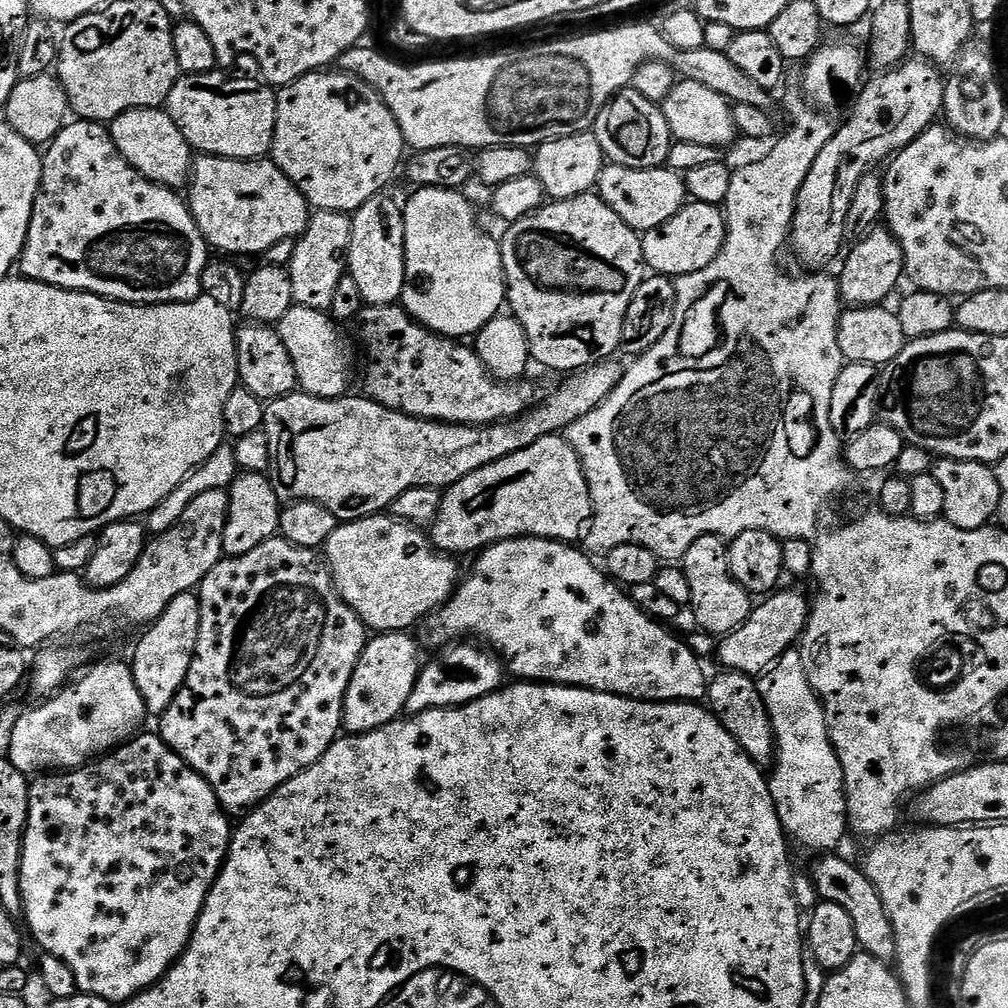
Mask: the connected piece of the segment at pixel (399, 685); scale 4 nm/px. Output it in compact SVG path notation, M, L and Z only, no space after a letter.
M381 632L369 639L362 650L362 658L358 658L358 666L354 666L354 678L350 678L350 686L344 699L343 731L348 734L373 732L382 726L401 719L406 702L410 698L410 690L414 690L417 678L420 677L422 659L416 640L408 632Z

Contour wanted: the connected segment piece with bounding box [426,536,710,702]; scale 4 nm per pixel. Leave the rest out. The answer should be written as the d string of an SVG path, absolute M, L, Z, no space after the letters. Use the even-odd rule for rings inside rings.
M523 536L522 538L514 538L513 540L503 540L502 542L498 542L497 544L492 544L490 547L484 549L483 552L479 553L475 557L476 565L472 568L472 576L465 575L463 579L459 581L458 587L455 592L452 593L451 598L445 602L441 608L436 609L435 612L432 613L431 616L427 617L426 625L428 624L428 632L433 636L434 639L437 640L438 643L447 645L449 642L447 640L452 640L455 636L464 636L460 638L476 638L472 636L481 636L484 640L489 640L490 643L493 644L491 647L495 649L498 653L505 669L509 673L512 672L516 675L515 679L520 682L547 682L549 684L567 684L573 688L589 688L590 690L594 690L595 692L609 692L610 694L614 694L615 696L629 696L631 700L642 700L645 702L700 702L705 699L708 695L708 685L709 685L709 677L704 677L704 668L702 665L701 657L697 656L695 652L692 651L691 648L688 647L687 643L683 639L679 640L676 636L671 636L670 633L667 632L665 625L663 623L652 620L647 614L645 614L642 610L638 610L638 606L633 602L631 595L627 591L621 590L603 571L600 572L598 569L592 565L593 557L591 555L582 553L576 549L576 546L573 546L571 543L562 541L562 540L543 540L542 538L534 538L533 536Z

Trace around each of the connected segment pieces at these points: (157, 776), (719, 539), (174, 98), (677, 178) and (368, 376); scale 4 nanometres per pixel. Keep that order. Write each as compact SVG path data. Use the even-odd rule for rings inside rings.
M137 734L133 736L131 740L121 744L119 748L93 760L92 763L84 765L83 768L64 770L59 774L37 775L28 786L28 829L24 831L24 853L22 854L22 862L20 863L20 889L22 890L22 898L24 899L23 919L25 921L28 920L28 928L32 931L33 938L44 947L43 951L54 958L62 958L62 962L66 962L66 966L70 966L70 970L74 970L76 987L79 991L85 992L86 994L94 994L98 998L106 998L113 1006L123 1005L125 1002L135 998L139 992L147 992L153 984L159 984L168 971L170 971L173 964L180 959L180 955L184 953L186 946L190 942L194 926L202 914L206 898L216 881L216 875L218 875L220 868L224 864L224 858L228 854L228 845L230 843L230 824L228 828L230 820L224 809L221 808L211 786L177 752L172 752L170 746L165 744L159 735L144 735Z
M703 536L686 550L682 567L690 582L690 611L696 615L695 627L713 638L728 636L746 622L754 607L753 597L730 574L728 544L722 536Z
M217 70L201 76L181 75L168 95L168 116L197 153L221 156L227 160L267 157L274 142L276 92L259 79L235 80L232 76L223 76L222 72Z
M605 163L595 191L602 202L606 202L606 206L610 206L610 210L614 210L622 222L626 222L626 226L641 234L654 230L654 226L662 226L662 222L670 222L670 218L681 212L689 199L683 175L667 166L627 168L621 164Z
M377 304L365 306L361 310L358 317L358 325L360 324L360 344L364 347L364 360L368 365L364 368L364 388L362 388L363 395L367 396L369 400L378 402L382 406L386 406L395 412L404 412L408 416L413 416L419 420L439 420L442 424L471 424L473 426L487 426L489 424L498 424L515 420L518 416L523 416L525 412L529 411L537 403L538 395L525 382L501 382L488 372L488 367L480 361L480 355L476 353L475 347L466 345L456 338L449 338L447 336L439 336L437 332L431 332L428 328L423 328L409 312L405 312L403 307L396 304L387 304L386 306L378 306Z

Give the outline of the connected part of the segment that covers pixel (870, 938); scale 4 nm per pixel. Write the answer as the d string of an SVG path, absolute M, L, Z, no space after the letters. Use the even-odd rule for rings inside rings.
M824 854L812 868L810 884L820 895L821 901L840 906L850 916L850 922L854 926L857 945L865 953L872 954L881 948L882 951L891 953L896 947L896 939L890 926L890 918L882 906L882 898L878 898L878 890L865 878L863 871L856 868L848 860L843 860L840 854Z

